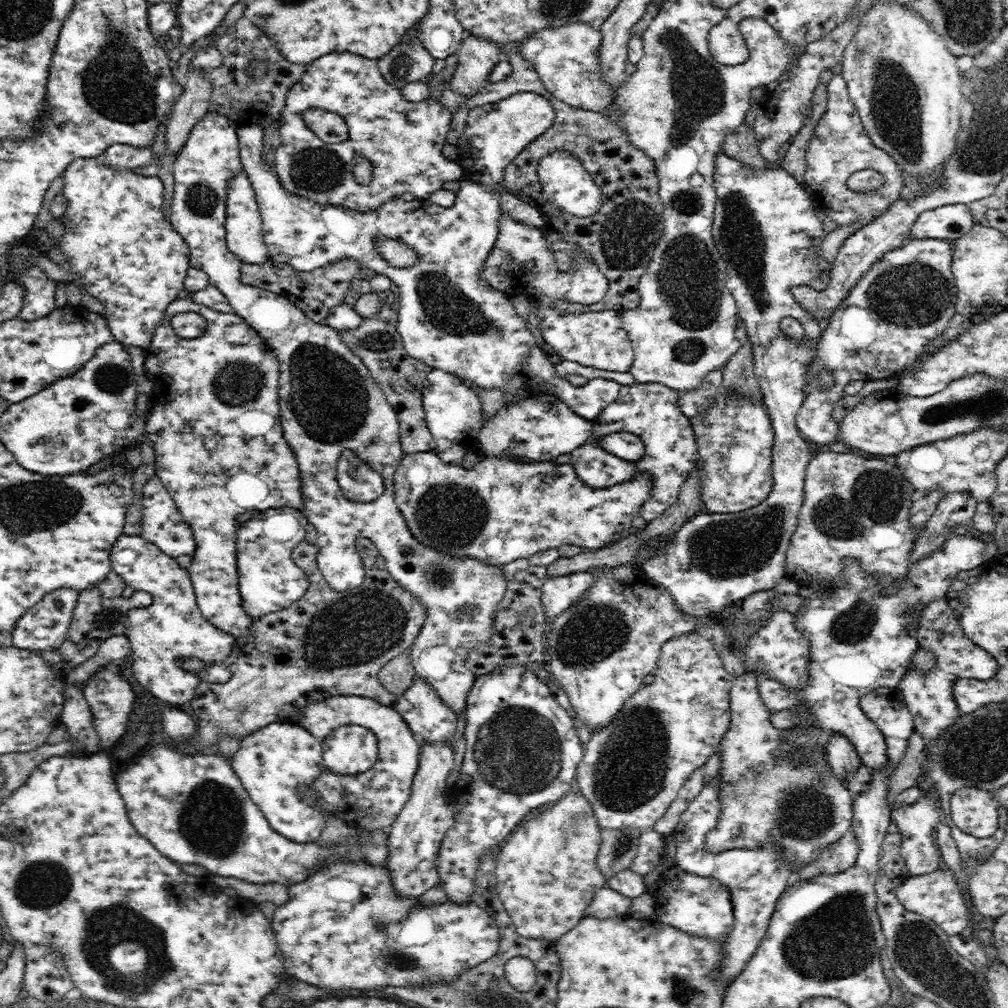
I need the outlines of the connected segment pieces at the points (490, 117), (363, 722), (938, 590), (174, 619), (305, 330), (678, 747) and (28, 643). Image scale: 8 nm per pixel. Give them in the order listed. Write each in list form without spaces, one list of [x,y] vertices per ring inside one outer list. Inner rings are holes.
[[[518,92],[495,103],[483,104],[469,110],[464,132],[459,136],[456,147],[459,157],[456,162],[462,167],[462,179],[485,184],[500,195],[502,213],[510,213],[528,227],[544,228],[546,220],[538,209],[527,202],[515,199],[504,187],[504,168],[514,160],[536,138],[542,136],[555,122],[555,110],[551,102],[535,92]]]
[[[332,696],[322,703],[300,708],[296,724],[308,729],[308,732],[321,742],[344,724],[358,724],[376,735],[379,757],[371,769],[355,775],[336,775],[325,767],[312,787],[316,790],[319,799],[324,802],[324,810],[321,812],[326,818],[333,815],[349,827],[368,830],[391,826],[410,798],[410,788],[418,770],[421,750],[421,742],[394,706],[388,707],[362,696]]]
[[[953,535],[952,537],[948,538],[948,540],[946,540],[946,542],[944,542],[944,544],[942,544],[942,546],[940,546],[936,552],[932,552],[930,556],[924,556],[924,558],[914,560],[914,562],[910,563],[906,576],[902,576],[902,578],[896,578],[896,580],[890,580],[887,578],[887,576],[876,576],[876,578],[872,578],[863,571],[863,568],[861,568],[859,562],[855,558],[844,558],[842,560],[842,579],[844,579],[842,584],[806,584],[805,586],[800,586],[797,594],[800,595],[800,599],[804,599],[804,605],[802,608],[800,608],[800,610],[796,610],[796,612],[794,612],[794,625],[796,625],[796,629],[798,629],[798,631],[804,635],[804,639],[808,639],[809,680],[804,686],[804,689],[801,689],[800,691],[788,691],[788,689],[782,685],[782,682],[770,679],[770,677],[764,674],[763,670],[759,670],[759,668],[758,670],[754,670],[754,674],[756,674],[758,682],[758,693],[760,693],[760,699],[764,700],[764,705],[770,709],[771,714],[785,709],[792,710],[792,708],[796,708],[796,706],[805,708],[805,710],[801,713],[802,716],[806,716],[808,712],[813,712],[813,714],[816,716],[819,726],[823,726],[830,734],[838,733],[840,735],[844,735],[844,737],[857,751],[862,764],[866,765],[870,769],[885,767],[888,764],[888,752],[884,735],[878,728],[878,725],[876,725],[872,720],[869,720],[866,717],[866,714],[864,714],[864,712],[861,710],[859,704],[860,699],[862,699],[866,694],[869,694],[870,692],[873,692],[881,687],[898,687],[898,684],[900,684],[900,681],[902,681],[902,678],[904,678],[904,673],[908,671],[908,664],[910,664],[910,660],[912,656],[914,656],[914,652],[918,650],[919,644],[917,639],[917,624],[919,621],[920,610],[924,608],[927,602],[946,597],[949,586],[952,584],[952,581],[956,578],[956,575],[960,571],[967,571],[985,564],[986,561],[984,560],[984,550],[986,550],[986,542],[982,541],[980,537],[972,537],[972,535]],[[892,585],[896,587],[896,590],[894,590],[894,592],[889,592],[889,588]]]
[[[122,533],[109,557],[112,570],[124,579],[122,597],[129,599],[136,590],[145,590],[153,598],[149,606],[128,610],[124,628],[124,634],[131,644],[134,677],[142,688],[163,702],[186,704],[191,702],[203,679],[219,685],[228,682],[232,671],[222,662],[230,656],[236,637],[216,628],[201,613],[189,569],[181,568],[175,558],[164,554],[154,543],[140,535],[128,536]],[[180,658],[201,659],[207,667],[199,676],[198,673],[180,669],[176,665],[176,660]]]
[[[209,111],[204,119],[192,127],[188,140],[180,148],[173,163],[174,198],[170,223],[176,233],[188,245],[190,267],[206,272],[209,284],[222,291],[232,312],[240,315],[258,334],[264,351],[278,359],[279,405],[284,438],[295,454],[300,467],[302,500],[305,516],[317,531],[316,566],[326,582],[336,592],[358,588],[364,582],[364,565],[357,552],[356,541],[360,537],[369,538],[385,558],[385,566],[392,578],[401,587],[420,598],[426,607],[426,620],[423,622],[414,644],[411,644],[410,659],[416,675],[432,685],[436,695],[454,713],[466,711],[467,699],[476,675],[468,670],[465,660],[478,645],[486,642],[493,633],[495,612],[507,591],[507,580],[503,565],[484,564],[471,556],[450,556],[422,544],[408,528],[407,522],[395,501],[394,476],[405,455],[401,447],[399,422],[396,411],[388,403],[382,387],[371,375],[368,367],[356,353],[344,344],[340,332],[323,322],[317,323],[308,318],[294,303],[279,294],[260,287],[250,286],[240,281],[243,263],[227,245],[225,223],[227,218],[227,188],[243,166],[240,160],[237,128],[228,117]],[[342,451],[354,451],[372,470],[380,472],[385,491],[370,502],[348,500],[337,481],[337,462]]]
[[[695,632],[688,634],[680,634],[674,636],[670,640],[664,642],[659,658],[658,666],[656,667],[654,681],[650,685],[645,685],[639,692],[636,692],[630,700],[628,700],[622,710],[614,716],[614,720],[610,724],[606,724],[601,729],[596,729],[592,733],[592,738],[588,746],[584,749],[583,759],[577,766],[575,776],[575,788],[577,788],[588,803],[592,805],[594,816],[598,820],[600,830],[602,829],[623,829],[624,827],[638,828],[649,830],[656,826],[656,822],[666,814],[668,807],[676,800],[680,787],[690,778],[692,772],[696,768],[702,768],[705,762],[710,759],[715,753],[720,751],[720,744],[728,732],[728,726],[731,722],[730,713],[730,690],[733,686],[734,677],[724,668],[721,658],[713,647],[712,641]]]
[[[59,588],[44,595],[44,598],[31,606],[16,623],[12,632],[13,645],[31,651],[56,650],[62,646],[68,634],[68,626],[78,600],[79,592],[72,588]]]

